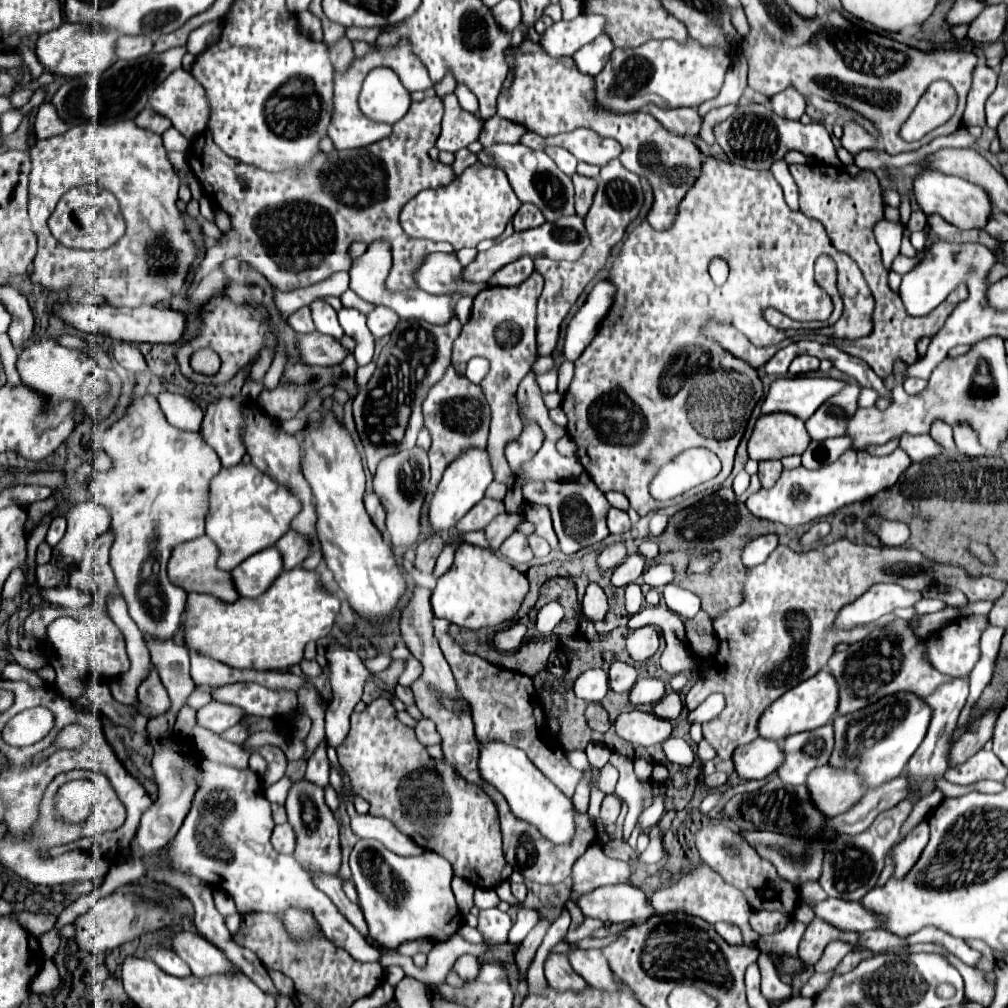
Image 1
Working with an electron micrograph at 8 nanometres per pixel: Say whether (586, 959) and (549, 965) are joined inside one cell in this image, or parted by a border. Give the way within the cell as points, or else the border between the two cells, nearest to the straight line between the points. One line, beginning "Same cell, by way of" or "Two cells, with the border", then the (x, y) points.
Two cells, with the border (568, 957), (568, 960), (570, 961), (572, 968), (582, 978), (584, 978), (584, 980), (589, 985)

